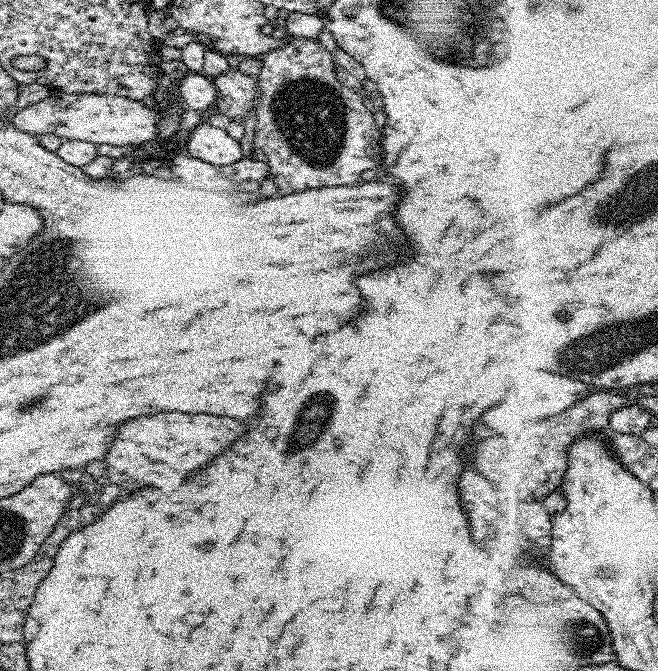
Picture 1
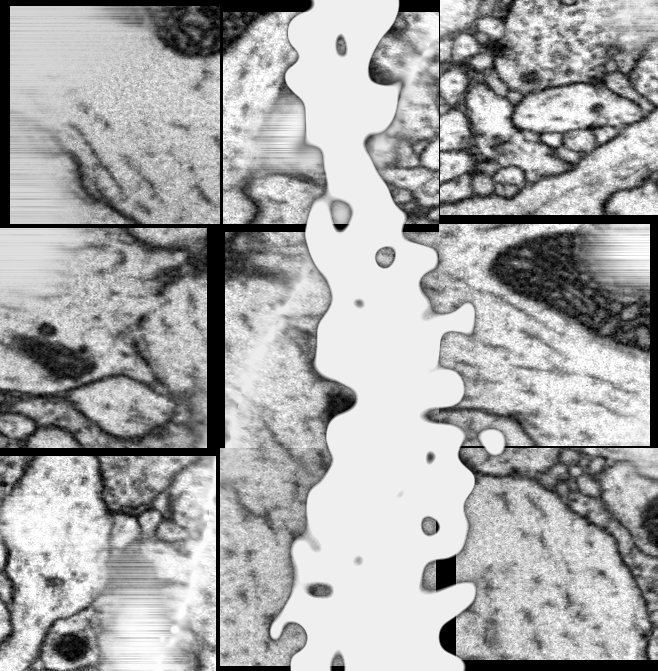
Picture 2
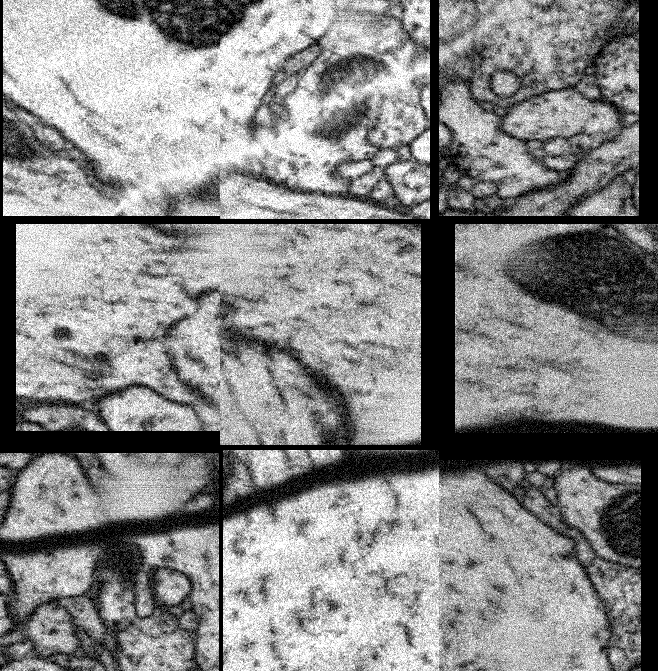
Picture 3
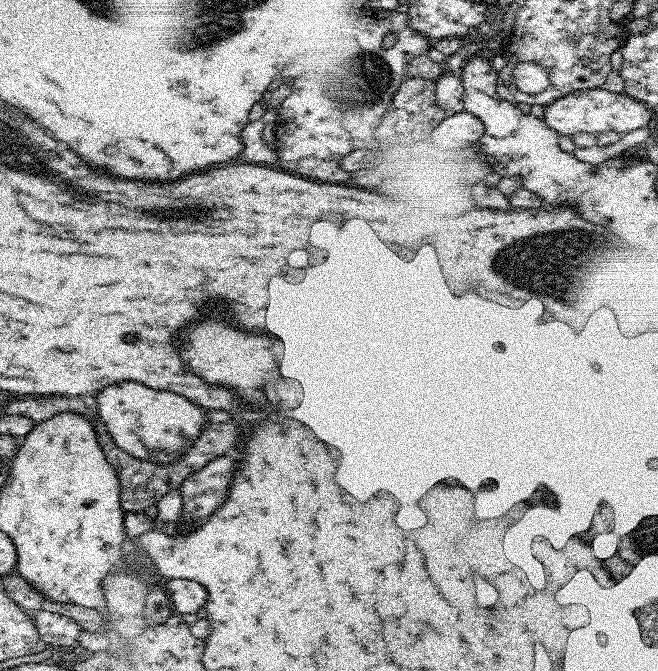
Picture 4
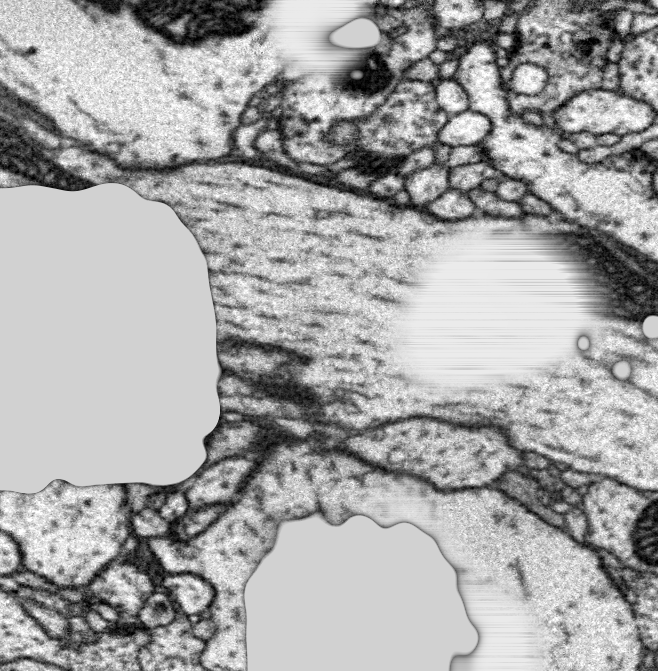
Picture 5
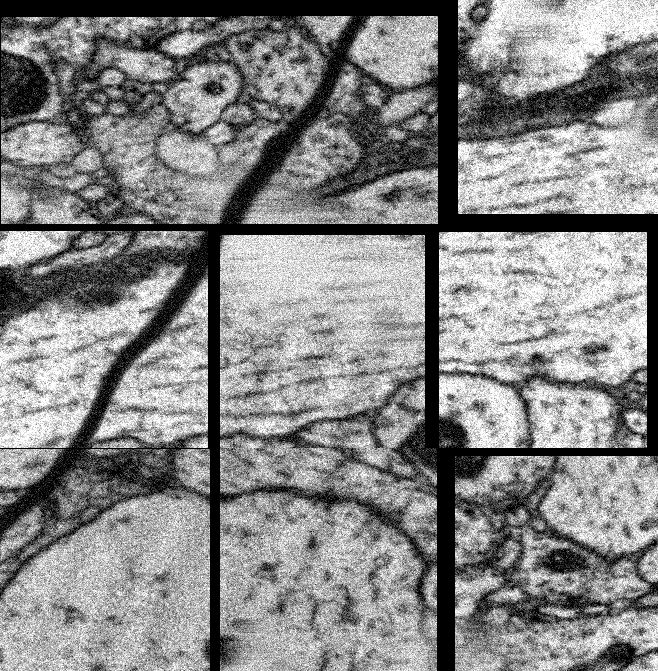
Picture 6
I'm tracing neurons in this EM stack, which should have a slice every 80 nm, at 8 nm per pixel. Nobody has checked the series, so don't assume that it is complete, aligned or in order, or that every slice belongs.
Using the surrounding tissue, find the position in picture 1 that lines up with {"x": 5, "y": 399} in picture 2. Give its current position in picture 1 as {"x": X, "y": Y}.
{"x": 643, "y": 392}

